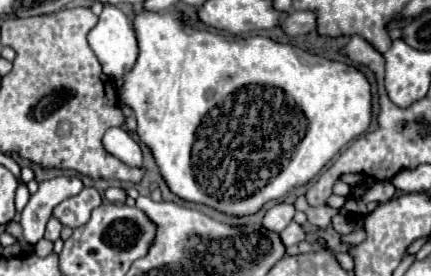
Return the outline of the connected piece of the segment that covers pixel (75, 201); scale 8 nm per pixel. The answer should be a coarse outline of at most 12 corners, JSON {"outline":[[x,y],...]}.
{"outline":[[95,188],[53,208],[53,216],[69,228],[83,226],[101,204]]}

